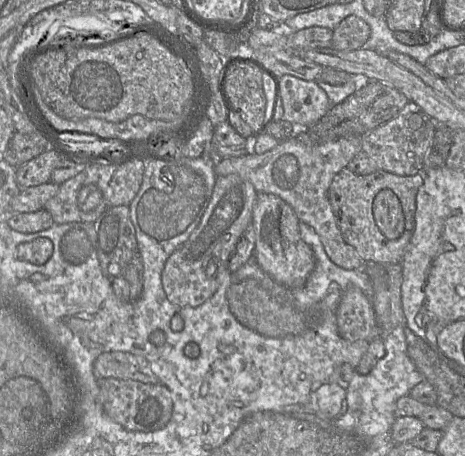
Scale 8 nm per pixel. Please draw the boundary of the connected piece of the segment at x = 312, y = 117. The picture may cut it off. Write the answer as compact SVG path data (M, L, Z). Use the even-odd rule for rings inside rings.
M283 75L280 77L280 92L284 108L283 120L297 128L312 126L333 106L316 81Z

